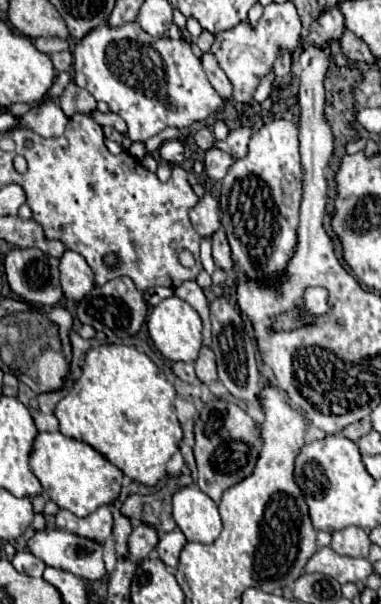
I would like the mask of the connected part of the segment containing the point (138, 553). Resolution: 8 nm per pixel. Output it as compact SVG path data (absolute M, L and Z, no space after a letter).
M140 524L132 530L130 538L128 538L128 548L130 554L136 560L142 560L150 554L150 550L154 550L158 544L158 530L150 524Z

